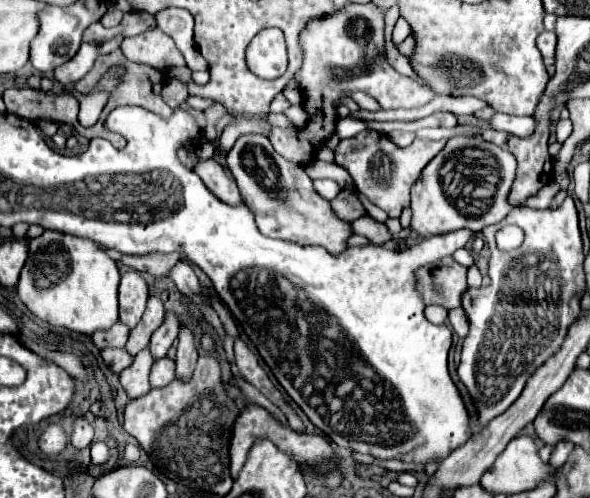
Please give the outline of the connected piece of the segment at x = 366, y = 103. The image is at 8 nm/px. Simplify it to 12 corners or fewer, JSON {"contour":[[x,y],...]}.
{"contour":[[352,92],[352,98],[364,110],[380,110],[378,102],[366,92]]}

